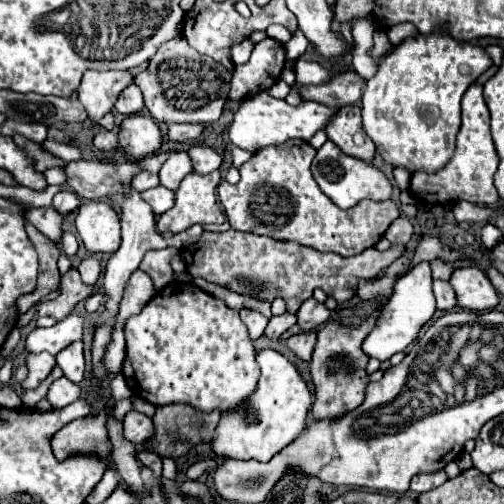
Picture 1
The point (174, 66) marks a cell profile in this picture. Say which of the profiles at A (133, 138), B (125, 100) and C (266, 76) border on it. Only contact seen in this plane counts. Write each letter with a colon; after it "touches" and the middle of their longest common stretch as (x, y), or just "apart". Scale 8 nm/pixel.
A: touches (153, 118)
B: touches (141, 93)
C: touches (230, 87)

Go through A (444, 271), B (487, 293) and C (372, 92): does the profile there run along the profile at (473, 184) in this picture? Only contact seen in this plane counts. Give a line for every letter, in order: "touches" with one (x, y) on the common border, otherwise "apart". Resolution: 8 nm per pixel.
A: apart
B: apart
C: touches (455, 136)

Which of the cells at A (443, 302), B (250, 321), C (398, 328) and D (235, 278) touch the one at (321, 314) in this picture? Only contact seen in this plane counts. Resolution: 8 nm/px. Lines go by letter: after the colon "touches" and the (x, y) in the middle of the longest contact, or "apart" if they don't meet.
A: apart
B: apart
C: apart
D: touches (303, 302)

